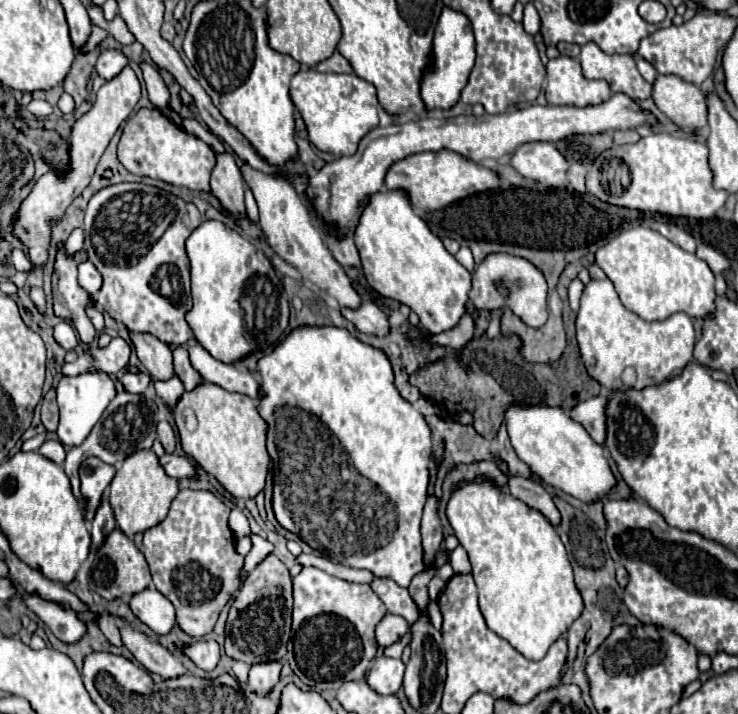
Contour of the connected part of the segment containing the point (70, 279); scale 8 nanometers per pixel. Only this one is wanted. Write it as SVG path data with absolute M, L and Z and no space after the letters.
M60 250L54 264L52 276L52 294L54 294L54 312L60 318L66 318L76 328L84 346L90 346L96 340L96 330L86 316L88 292L78 284L78 264L86 260L82 252L76 254L74 260L66 256L66 250Z

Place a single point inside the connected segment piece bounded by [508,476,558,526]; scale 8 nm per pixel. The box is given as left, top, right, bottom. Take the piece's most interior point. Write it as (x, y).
(524, 489)

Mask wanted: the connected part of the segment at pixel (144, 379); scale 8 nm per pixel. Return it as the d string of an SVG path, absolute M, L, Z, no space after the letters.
M124 372L124 374L120 376L120 380L122 380L122 384L124 384L124 390L130 392L130 394L142 394L142 392L148 388L148 384L152 382L152 378L150 378L148 372L140 372L140 374Z

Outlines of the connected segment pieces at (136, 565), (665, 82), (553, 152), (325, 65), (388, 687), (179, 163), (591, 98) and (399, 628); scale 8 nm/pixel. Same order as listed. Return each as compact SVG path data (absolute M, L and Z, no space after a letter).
M118 528L106 538L104 546L96 552L96 556L92 560L92 580L90 580L90 584L92 584L92 590L106 600L130 598L130 596L146 590L152 584L152 576L150 576L148 564L144 560L144 554Z
M658 76L654 82L652 100L678 128L702 130L706 126L706 96L698 86L688 84L678 76Z
M528 142L510 154L510 164L526 178L548 188L566 186L568 164L550 142Z
M338 50L332 54L332 58L320 62L320 64L316 66L316 70L320 70L320 72L348 72L348 74L354 72L352 66L350 66L350 62L348 62Z
M378 656L366 676L366 682L374 692L386 696L386 694L398 692L398 688L402 686L402 676L404 676L404 662L402 660Z
M140 108L122 130L118 142L120 162L134 174L164 180L186 190L210 190L210 172L216 164L214 152L208 144L190 132L184 132L158 108Z
M558 56L546 64L546 100L552 106L590 106L610 98L606 80L588 80L582 76L580 62L570 56Z
M386 614L380 624L376 626L376 640L382 648L396 644L406 632L408 632L408 624L406 620L402 620L402 616L396 614Z

